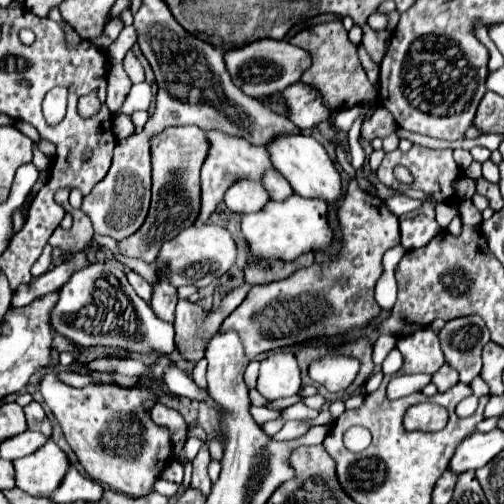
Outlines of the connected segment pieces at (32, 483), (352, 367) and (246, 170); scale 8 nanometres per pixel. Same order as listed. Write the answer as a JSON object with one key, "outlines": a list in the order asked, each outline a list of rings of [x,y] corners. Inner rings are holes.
{"outlines":[[[[48,440],[34,454],[18,458],[14,464],[16,488],[32,494],[48,498],[56,486],[60,486],[60,478],[64,470],[68,470],[68,456]]],[[[328,354],[310,364],[310,378],[330,392],[342,392],[352,384],[358,368],[360,362],[356,358]]],[[[206,130],[204,134],[206,134],[210,148],[208,148],[208,156],[202,166],[202,212],[200,212],[200,218],[196,220],[196,224],[202,224],[210,218],[210,214],[216,210],[216,204],[224,198],[224,190],[228,190],[228,186],[232,182],[244,178],[244,174],[248,180],[260,180],[264,170],[272,168],[264,146],[254,146],[254,144],[246,142],[244,138],[222,134],[218,130]]]]}

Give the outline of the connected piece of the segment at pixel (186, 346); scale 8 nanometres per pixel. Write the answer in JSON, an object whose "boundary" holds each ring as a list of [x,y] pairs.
{"boundary":[[[250,284],[236,286],[225,295],[217,310],[208,312],[196,303],[178,300],[174,330],[176,330],[176,346],[184,360],[198,362],[204,358],[206,344],[218,332],[225,318],[246,298],[250,288],[252,288]]]}

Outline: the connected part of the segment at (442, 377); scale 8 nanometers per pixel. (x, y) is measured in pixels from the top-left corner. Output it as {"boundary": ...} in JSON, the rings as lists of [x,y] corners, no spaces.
{"boundary":[[[444,364],[444,366],[434,374],[432,382],[436,384],[438,392],[446,392],[446,390],[450,390],[454,384],[458,384],[458,374],[456,374],[456,370],[452,370],[448,364]]]}

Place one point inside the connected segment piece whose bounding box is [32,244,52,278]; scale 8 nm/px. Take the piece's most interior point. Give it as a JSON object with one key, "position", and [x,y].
{"position":[43,262]}

